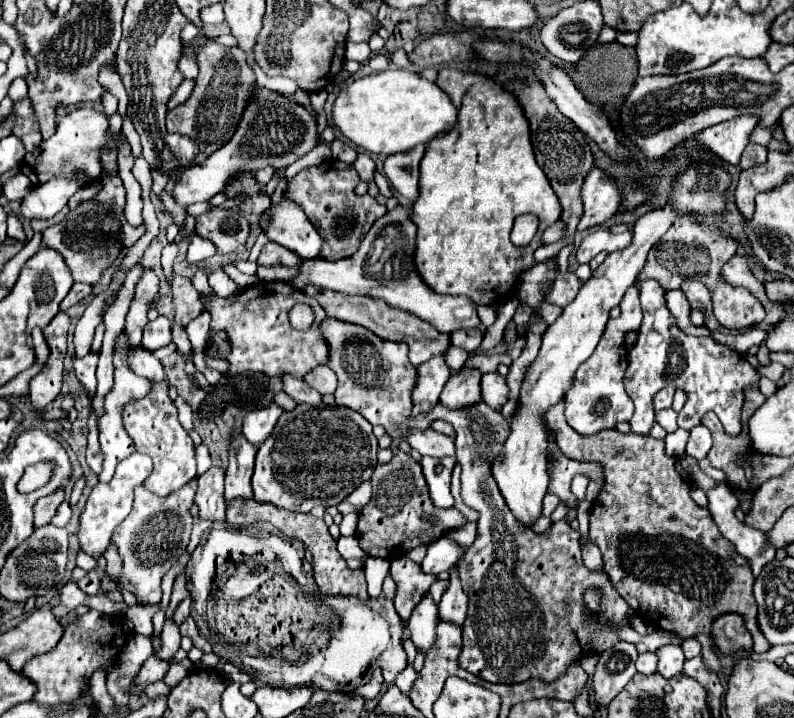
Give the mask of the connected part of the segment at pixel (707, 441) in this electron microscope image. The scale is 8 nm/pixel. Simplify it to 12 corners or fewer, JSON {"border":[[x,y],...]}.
{"border":[[704,425],[690,431],[686,455],[700,461],[712,447]]}

